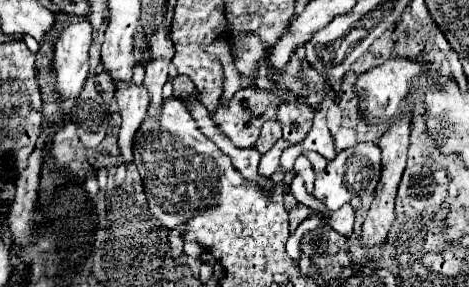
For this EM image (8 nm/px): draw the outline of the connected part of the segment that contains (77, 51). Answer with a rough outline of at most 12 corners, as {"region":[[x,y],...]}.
{"region":[[89,21],[69,23],[53,47],[55,87],[63,99],[89,73]]}

